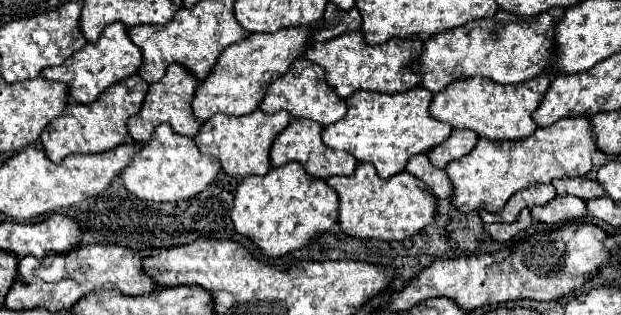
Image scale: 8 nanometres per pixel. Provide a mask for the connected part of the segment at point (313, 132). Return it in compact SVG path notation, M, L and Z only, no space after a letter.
M293 119L289 123L289 127L285 127L285 131L281 131L281 135L277 135L277 139L273 141L273 147L269 151L271 167L281 167L289 161L297 161L303 165L307 175L311 175L315 179L327 179L331 175L351 175L355 171L355 165L357 165L353 155L325 147L321 141L321 131L323 131L323 127L315 121Z

